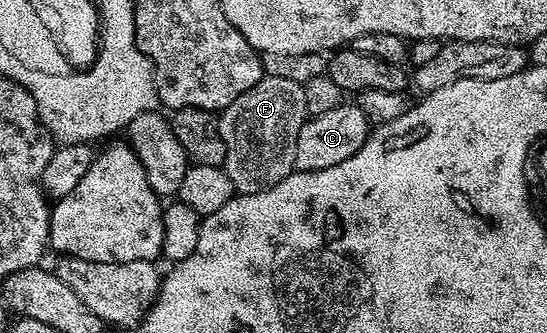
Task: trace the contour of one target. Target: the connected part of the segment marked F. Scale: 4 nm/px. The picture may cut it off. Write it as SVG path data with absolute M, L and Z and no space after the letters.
M266 75L259 83L252 85L252 89L240 93L240 97L232 101L232 105L224 108L218 121L226 150L224 170L237 194L255 195L275 187L280 181L284 181L284 177L290 175L296 161L296 137L300 137L300 129L306 124L307 118L302 84L271 75Z

